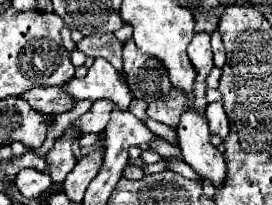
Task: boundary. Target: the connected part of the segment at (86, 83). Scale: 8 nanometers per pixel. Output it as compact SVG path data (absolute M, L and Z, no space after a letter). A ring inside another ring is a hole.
M103 57L95 59L93 67L83 79L73 79L63 89L69 95L75 95L75 99L111 99L113 103L119 103L119 107L129 107L133 97L123 75Z

